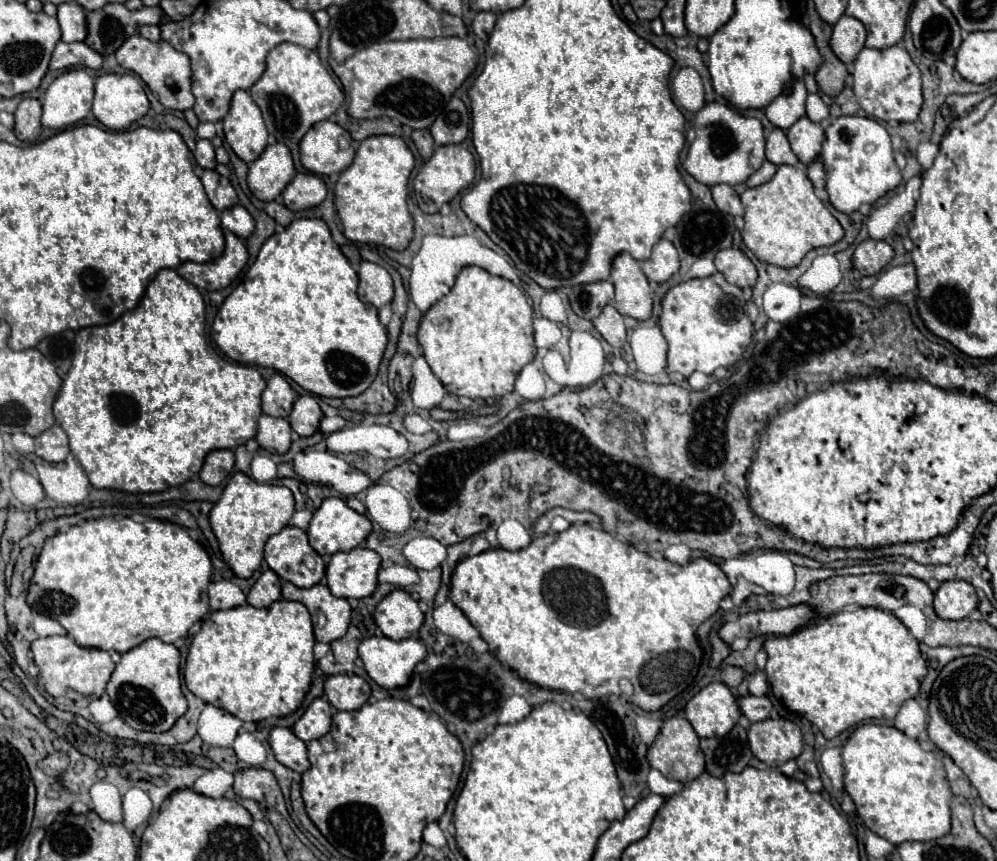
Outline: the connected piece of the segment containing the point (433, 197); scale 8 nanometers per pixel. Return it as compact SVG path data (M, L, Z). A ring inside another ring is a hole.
M460 144L438 146L414 178L414 190L436 206L450 202L476 174L472 154Z

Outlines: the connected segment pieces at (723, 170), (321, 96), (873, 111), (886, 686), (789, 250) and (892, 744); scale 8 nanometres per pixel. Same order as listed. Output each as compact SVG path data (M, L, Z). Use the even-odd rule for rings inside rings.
M708 102L694 120L696 138L688 148L688 156L682 162L684 170L706 186L716 184L744 184L765 160L764 127L758 118L748 118L726 104Z
M284 42L284 44L278 44L268 56L266 56L266 70L264 74L260 76L260 80L248 90L248 94L252 96L252 100L258 104L258 108L262 110L262 116L264 116L264 122L266 122L266 128L268 132L278 140L278 142L284 142L286 146L290 148L296 148L300 138L308 132L308 128L320 120L328 120L344 102L344 92L342 88L334 82L332 74L322 66L316 50L310 50L310 48L304 48L304 46L298 46L298 44L290 44L290 42Z
M890 46L884 50L864 48L854 60L854 92L856 102L866 110L868 116L876 120L898 120L898 122L914 122L918 118L922 106L922 84L920 70L908 56L902 46Z
M856 608L856 612L842 610L814 626L804 626L790 636L768 638L764 650L768 654L764 672L774 696L792 712L818 726L824 738L834 738L862 720L892 720L902 702L918 694L920 680L926 676L926 662L920 656L918 640L892 612L882 608Z
M778 166L776 174L768 182L756 188L746 188L740 194L740 200L746 208L742 240L760 262L782 268L798 266L812 248L832 246L844 236L844 230L836 224L836 218L816 198L806 172L798 166Z
M862 724L842 748L844 788L856 804L864 824L892 844L908 840L928 842L950 832L952 792L944 764L932 752L920 748L918 740L908 738L894 726Z

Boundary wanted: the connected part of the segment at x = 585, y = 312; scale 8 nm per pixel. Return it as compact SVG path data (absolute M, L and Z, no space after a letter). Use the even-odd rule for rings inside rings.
M610 280L574 286L570 294L572 310L584 320L594 320L602 312L602 308L612 300L614 300L614 284Z

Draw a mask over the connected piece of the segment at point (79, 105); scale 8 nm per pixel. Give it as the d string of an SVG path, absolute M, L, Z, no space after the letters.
M82 68L60 74L44 94L42 126L60 130L80 122L92 108L94 78Z

